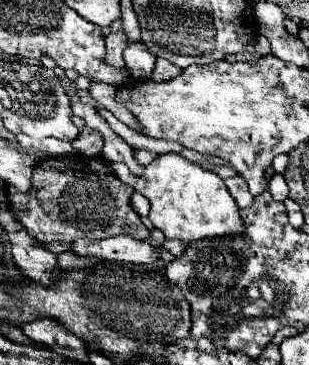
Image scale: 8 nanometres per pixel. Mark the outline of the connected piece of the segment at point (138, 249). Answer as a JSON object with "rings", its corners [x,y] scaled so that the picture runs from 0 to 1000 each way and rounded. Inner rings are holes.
{"rings":[[[379,644],[327,660],[256,655],[236,666],[236,693],[262,704],[320,704],[333,715],[392,715],[392,721],[515,715],[515,693],[482,660],[443,660],[417,644]]]}

